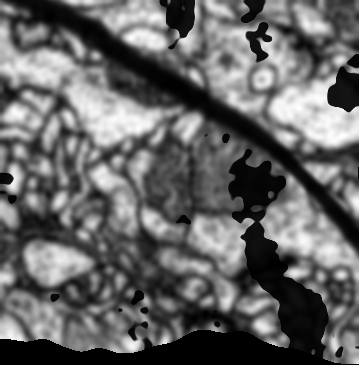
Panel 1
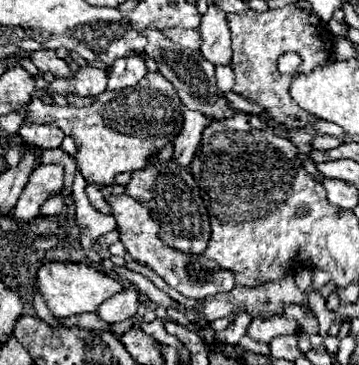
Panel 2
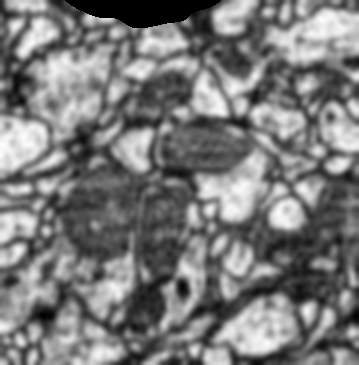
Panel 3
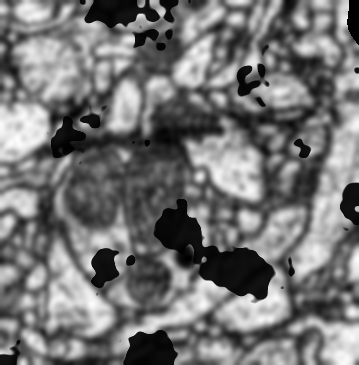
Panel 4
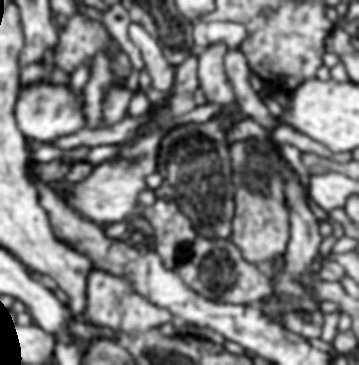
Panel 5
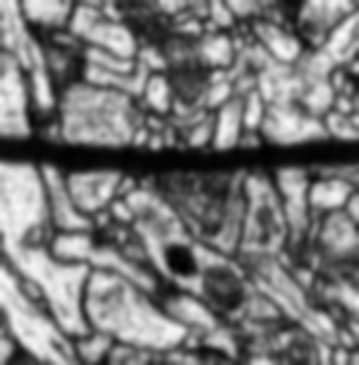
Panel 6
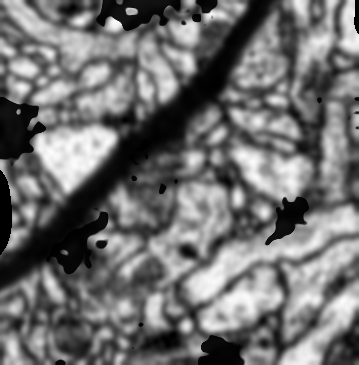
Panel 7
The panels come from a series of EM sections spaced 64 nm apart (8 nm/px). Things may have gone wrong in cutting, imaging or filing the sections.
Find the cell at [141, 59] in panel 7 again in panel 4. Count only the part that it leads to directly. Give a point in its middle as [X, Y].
[121, 120]

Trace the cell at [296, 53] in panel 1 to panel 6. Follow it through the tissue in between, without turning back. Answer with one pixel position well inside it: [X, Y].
[294, 137]

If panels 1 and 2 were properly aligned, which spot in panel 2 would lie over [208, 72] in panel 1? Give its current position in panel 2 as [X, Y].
[233, 63]

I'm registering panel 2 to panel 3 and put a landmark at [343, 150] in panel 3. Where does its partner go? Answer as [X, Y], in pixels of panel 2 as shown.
[2, 116]

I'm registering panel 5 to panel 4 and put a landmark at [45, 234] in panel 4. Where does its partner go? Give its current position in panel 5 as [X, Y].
[315, 225]

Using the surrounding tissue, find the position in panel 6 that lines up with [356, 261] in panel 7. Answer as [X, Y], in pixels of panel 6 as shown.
[15, 274]

